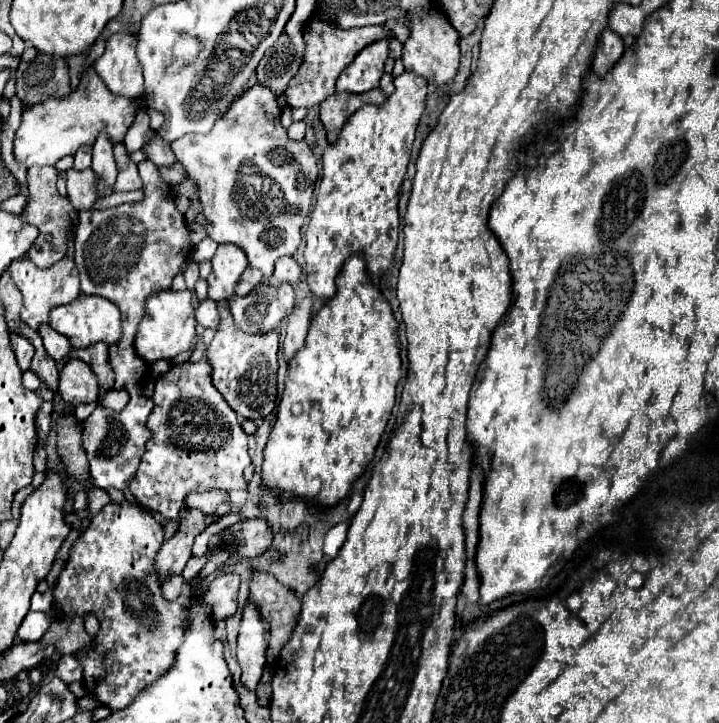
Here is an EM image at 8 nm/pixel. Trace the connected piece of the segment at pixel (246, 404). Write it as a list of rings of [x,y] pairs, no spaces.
[[[219,304],[221,322],[213,342],[207,346],[207,358],[211,362],[213,386],[227,400],[227,404],[243,418],[259,420],[273,412],[277,406],[277,350],[279,334],[267,332],[263,336],[241,332],[229,312],[229,304]]]

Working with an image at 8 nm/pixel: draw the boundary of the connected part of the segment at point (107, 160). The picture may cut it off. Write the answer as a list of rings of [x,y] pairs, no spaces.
[[[101,132],[93,144],[93,164],[91,168],[101,176],[101,182],[97,186],[101,196],[111,194],[111,186],[115,182],[117,176],[117,166],[115,166],[115,158],[113,158],[113,144],[111,138]]]

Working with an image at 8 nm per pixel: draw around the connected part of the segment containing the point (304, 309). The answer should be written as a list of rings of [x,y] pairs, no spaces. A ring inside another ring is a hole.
[[[313,298],[299,300],[295,304],[295,312],[291,312],[291,316],[287,318],[289,326],[287,326],[287,336],[283,340],[283,350],[281,350],[285,362],[289,362],[295,356],[295,352],[305,344],[309,322],[311,322],[311,304],[313,304]]]

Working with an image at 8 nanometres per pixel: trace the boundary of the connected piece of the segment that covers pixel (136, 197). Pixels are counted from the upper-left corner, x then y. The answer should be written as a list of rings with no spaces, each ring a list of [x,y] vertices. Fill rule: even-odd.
[[[136,190],[131,192],[114,192],[107,197],[99,199],[97,204],[95,204],[94,210],[104,210],[124,203],[138,202],[143,198],[143,190]]]

